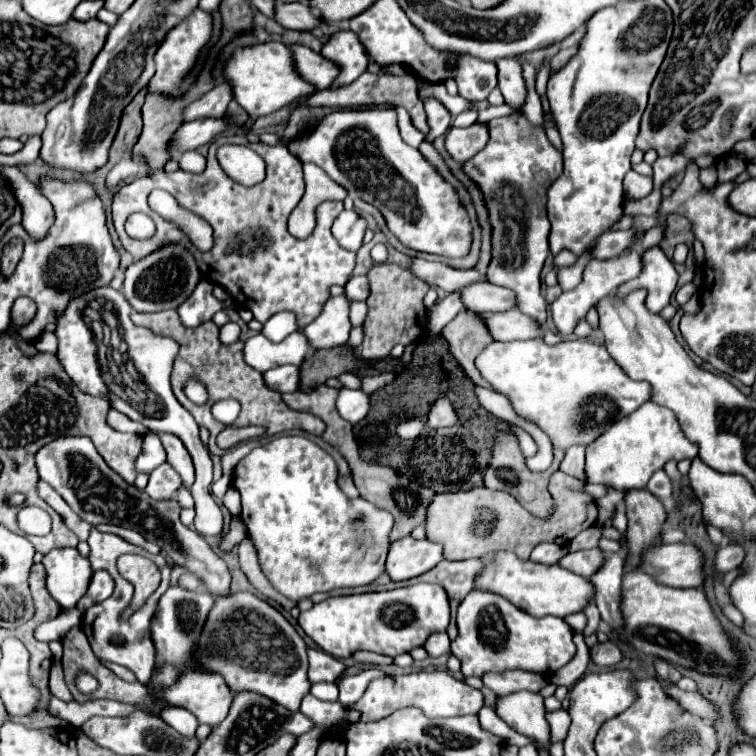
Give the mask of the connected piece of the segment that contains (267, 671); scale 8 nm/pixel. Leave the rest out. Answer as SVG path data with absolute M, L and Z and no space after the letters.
M232 592L216 598L194 648L194 662L206 672L220 674L234 694L256 692L298 712L300 700L310 692L306 650L304 638L276 608L252 592Z

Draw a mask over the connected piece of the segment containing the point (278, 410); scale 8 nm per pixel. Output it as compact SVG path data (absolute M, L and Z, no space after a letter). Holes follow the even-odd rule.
M168 310L168 312L156 312L156 314L138 314L138 312L132 312L132 322L136 326L142 326L142 328L148 328L152 330L154 334L158 336L168 336L172 340L176 340L180 344L180 352L174 360L174 366L172 366L172 390L174 390L174 396L182 402L182 406L192 412L194 420L200 424L200 426L206 426L212 434L212 440L210 440L210 448L212 448L212 454L224 454L224 450L220 450L216 446L216 436L226 428L226 424L218 422L210 408L214 402L218 400L224 400L224 398L234 398L240 402L242 410L240 410L240 416L236 418L236 422L232 426L252 426L252 424L258 424L258 426L264 426L268 428L268 432L274 436L274 434L280 434L280 432L286 432L290 428L300 428L300 430L306 430L306 432L312 432L312 434L322 434L326 430L326 424L314 416L314 414L306 414L306 412L294 412L290 410L278 392L270 390L266 384L264 384L264 378L258 370L254 370L252 366L248 366L244 362L244 342L236 342L236 344L222 344L218 334L220 334L220 328L214 324L214 322L204 322L196 328L186 328L180 324L180 318L178 318L178 312L176 310ZM190 376L196 376L198 380L206 382L208 386L208 392L210 392L210 400L204 404L204 406L196 406L192 404L184 392L182 392L182 386L184 382L190 378Z

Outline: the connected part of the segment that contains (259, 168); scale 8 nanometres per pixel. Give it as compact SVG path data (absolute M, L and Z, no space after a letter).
M220 146L218 160L224 172L242 186L260 184L266 176L264 160L248 146Z

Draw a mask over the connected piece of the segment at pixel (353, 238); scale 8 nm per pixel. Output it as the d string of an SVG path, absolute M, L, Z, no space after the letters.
M344 210L334 220L332 234L334 234L334 238L338 240L340 246L356 252L362 246L362 238L364 238L366 228L368 228L368 224L360 214L356 214L354 210Z

